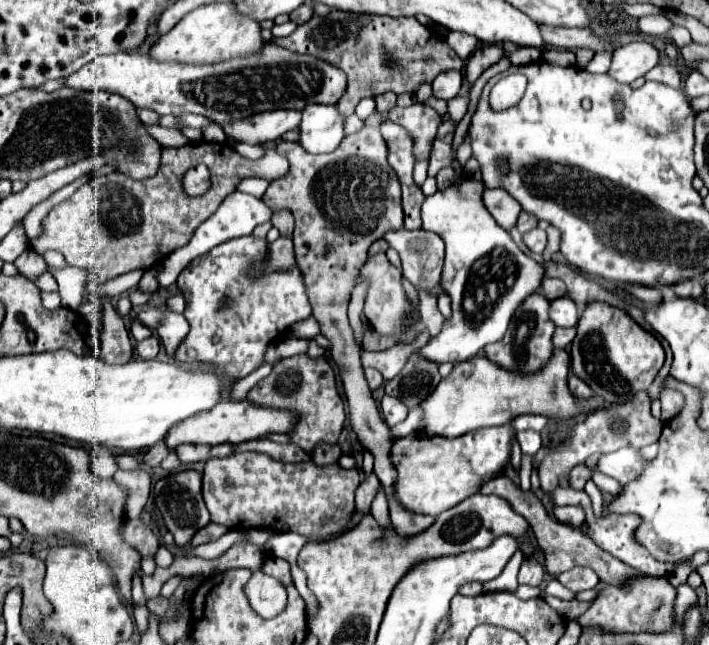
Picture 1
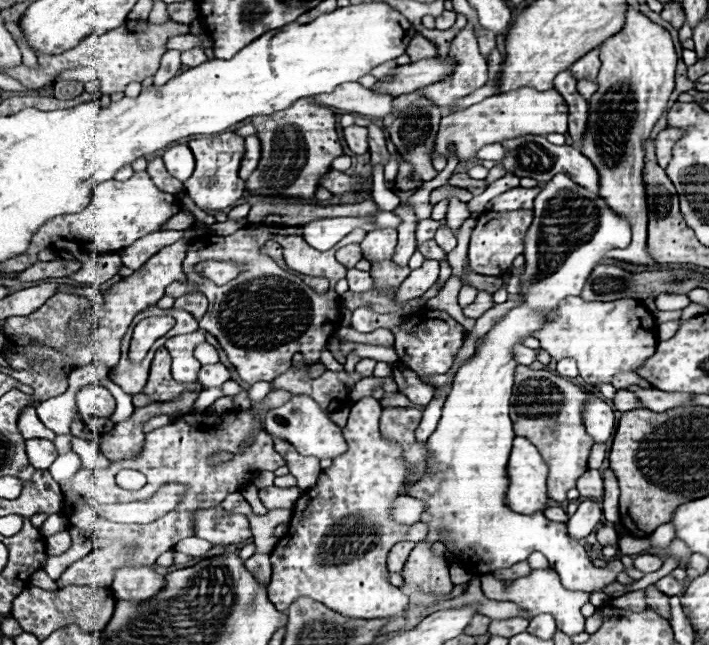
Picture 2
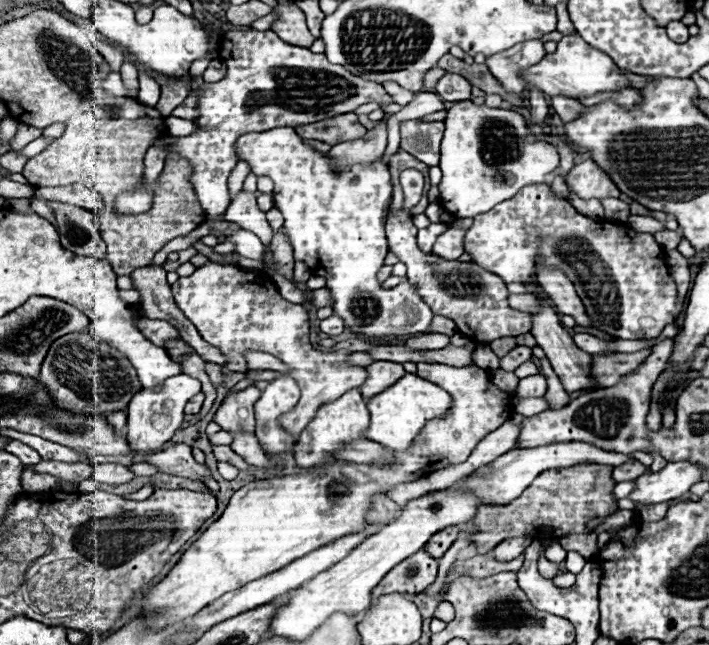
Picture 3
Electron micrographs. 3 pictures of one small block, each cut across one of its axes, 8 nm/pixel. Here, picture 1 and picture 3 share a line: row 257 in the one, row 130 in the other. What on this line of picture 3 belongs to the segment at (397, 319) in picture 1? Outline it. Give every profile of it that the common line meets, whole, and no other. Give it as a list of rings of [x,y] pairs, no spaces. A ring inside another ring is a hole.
[[[386,118],[380,120],[380,126],[368,130],[364,138],[332,146],[328,158],[334,160],[334,172],[344,172],[348,170],[348,166],[380,160],[384,150],[386,150]]]

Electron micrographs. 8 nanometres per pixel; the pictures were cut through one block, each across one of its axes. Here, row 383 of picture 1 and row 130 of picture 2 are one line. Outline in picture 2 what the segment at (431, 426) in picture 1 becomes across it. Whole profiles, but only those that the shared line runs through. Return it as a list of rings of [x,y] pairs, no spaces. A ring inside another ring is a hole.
[[[518,88],[490,96],[478,104],[472,104],[466,110],[444,116],[436,138],[434,158],[438,154],[444,154],[448,158],[450,144],[454,144],[460,160],[470,160],[474,158],[476,150],[480,150],[484,144],[496,144],[500,140],[526,136],[526,134],[554,134],[554,132],[566,134],[566,130],[568,130],[568,106],[556,90],[538,92],[534,88]]]

